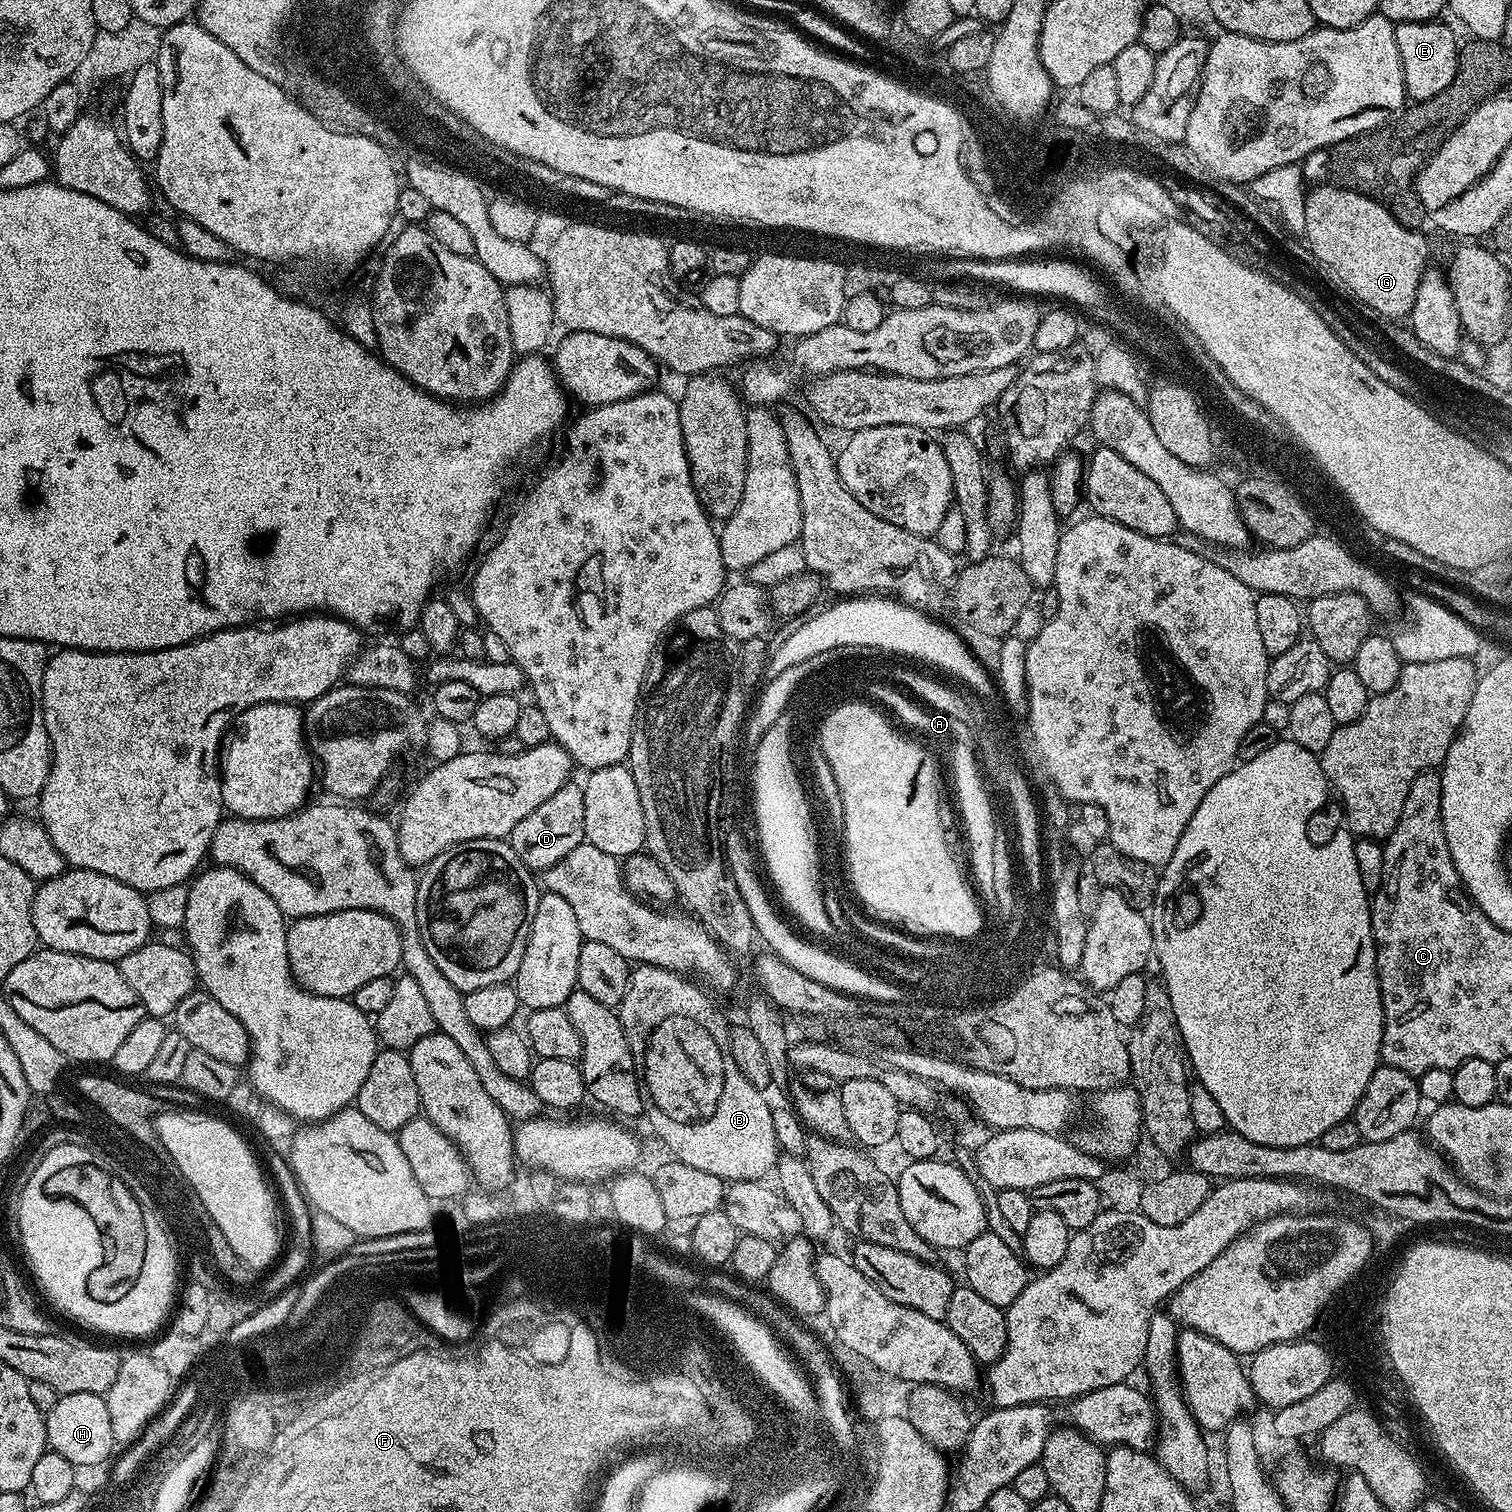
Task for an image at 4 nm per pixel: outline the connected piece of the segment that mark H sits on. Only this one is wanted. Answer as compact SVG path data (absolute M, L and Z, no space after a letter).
M66 1394L61 1396L58 1402L54 1402L54 1410L46 1414L44 1422L48 1435L48 1448L51 1451L62 1454L66 1462L75 1464L77 1469L92 1468L100 1464L114 1449L114 1441L111 1434L110 1417L107 1410L107 1402L101 1394Z

